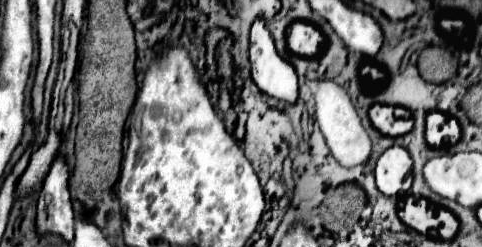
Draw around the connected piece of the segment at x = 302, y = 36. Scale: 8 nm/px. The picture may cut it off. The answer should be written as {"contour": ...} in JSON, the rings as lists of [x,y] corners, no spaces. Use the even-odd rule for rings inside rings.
{"contour":[[[295,20],[287,28],[287,46],[297,56],[315,58],[315,56],[319,56],[323,52],[325,36],[321,34],[321,30],[315,24]]]}

